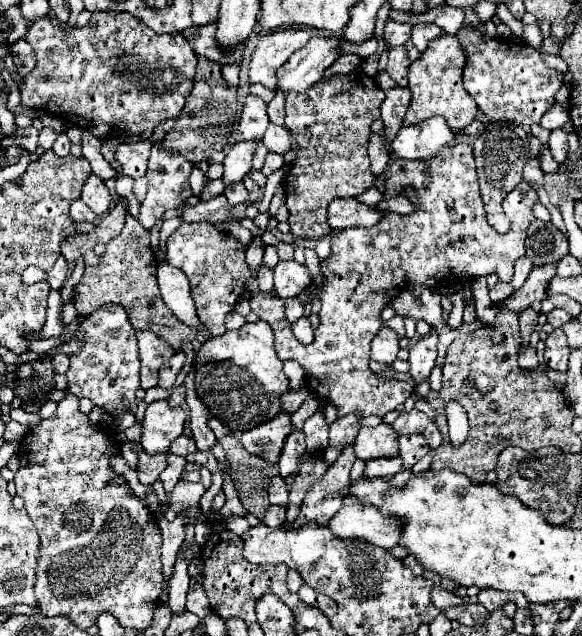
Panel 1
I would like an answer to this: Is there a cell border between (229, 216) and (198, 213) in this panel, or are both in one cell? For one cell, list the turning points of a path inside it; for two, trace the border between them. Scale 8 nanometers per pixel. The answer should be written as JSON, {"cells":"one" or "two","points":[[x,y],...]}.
{"cells":"one","points":[[213,216]]}

